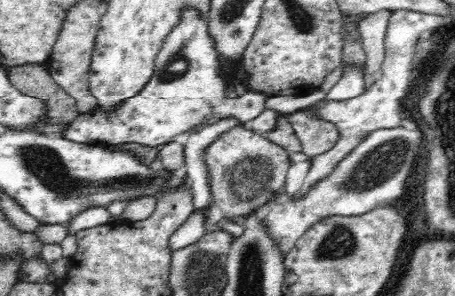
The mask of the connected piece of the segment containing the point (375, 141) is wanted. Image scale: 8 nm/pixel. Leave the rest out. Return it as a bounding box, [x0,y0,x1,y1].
[259,125,421,255]

